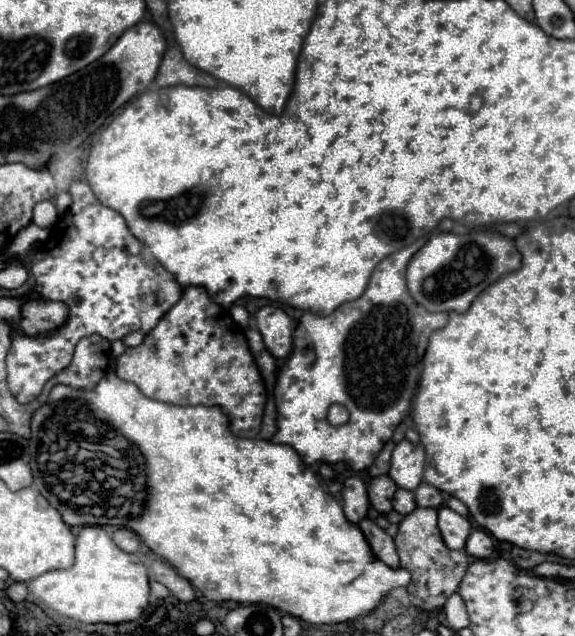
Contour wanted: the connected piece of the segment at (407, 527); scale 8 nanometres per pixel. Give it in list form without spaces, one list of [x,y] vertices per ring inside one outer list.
[[[416,508],[412,514],[406,514],[394,540],[400,556],[400,566],[412,574],[412,582],[408,586],[410,602],[422,610],[442,608],[446,600],[458,590],[458,584],[468,570],[468,554],[464,550],[448,550],[448,546],[444,546],[438,530],[438,510]]]

